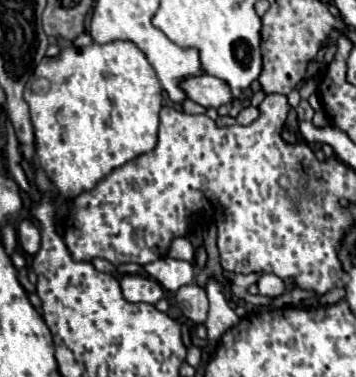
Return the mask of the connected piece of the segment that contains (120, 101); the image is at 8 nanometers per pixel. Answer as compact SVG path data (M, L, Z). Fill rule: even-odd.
M131 41L69 47L57 57L45 57L25 87L25 99L31 109L31 123L35 129L37 161L65 199L75 199L81 191L93 189L113 169L151 151L157 143L159 111L163 101L161 85L147 55ZM41 81L49 83L47 91L41 89Z

